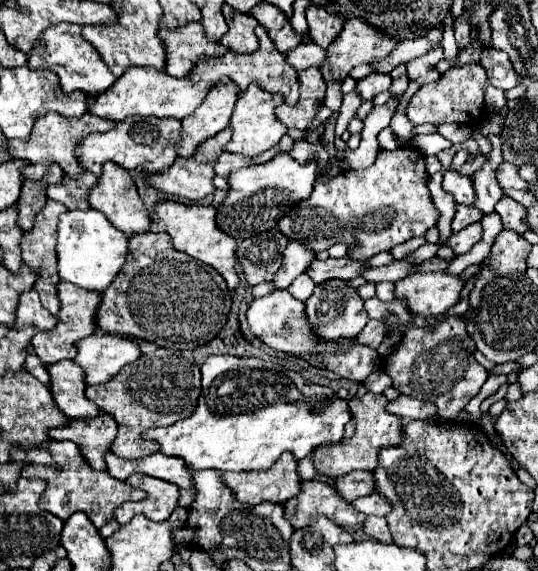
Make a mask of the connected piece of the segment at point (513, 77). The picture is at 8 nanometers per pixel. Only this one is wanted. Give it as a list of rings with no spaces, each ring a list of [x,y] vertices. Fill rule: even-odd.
[[[484,48],[478,62],[480,62],[480,66],[484,66],[492,86],[496,86],[496,88],[506,92],[506,90],[510,90],[510,88],[520,84],[520,76],[514,72],[506,52],[494,50],[494,48]]]

